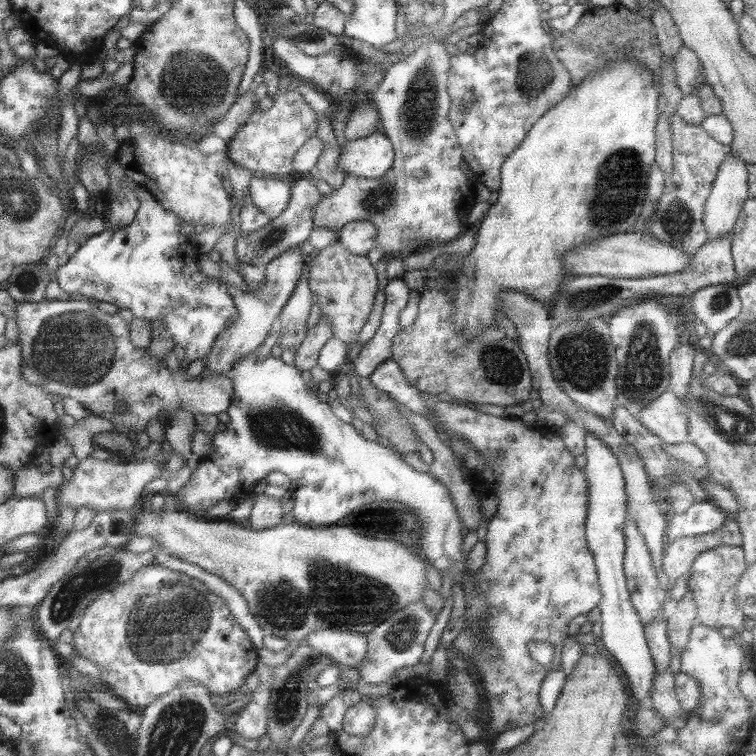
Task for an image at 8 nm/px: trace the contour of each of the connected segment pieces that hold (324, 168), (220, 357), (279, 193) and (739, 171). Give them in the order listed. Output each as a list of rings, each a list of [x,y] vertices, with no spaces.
[[[329,116],[321,118],[319,130],[316,135],[324,142],[323,154],[319,157],[313,176],[324,180],[333,191],[343,186],[346,172],[340,167],[342,146],[333,130],[333,122]]]
[[[295,247],[287,250],[282,256],[272,261],[266,268],[266,283],[261,288],[252,289],[251,293],[243,292],[234,285],[229,286],[231,296],[238,306],[239,318],[225,329],[215,341],[214,348],[208,354],[206,360],[206,372],[209,374],[228,375],[234,370],[236,364],[255,353],[265,338],[269,336],[271,329],[279,322],[278,316],[283,307],[290,301],[294,290],[298,288],[302,276],[307,273],[309,257],[304,256],[301,248]]]
[[[255,177],[250,182],[250,200],[271,219],[277,218],[290,204],[294,183],[294,177],[287,181]]]
[[[730,152],[721,161],[703,205],[706,242],[732,231],[743,201],[747,199],[745,163]]]

